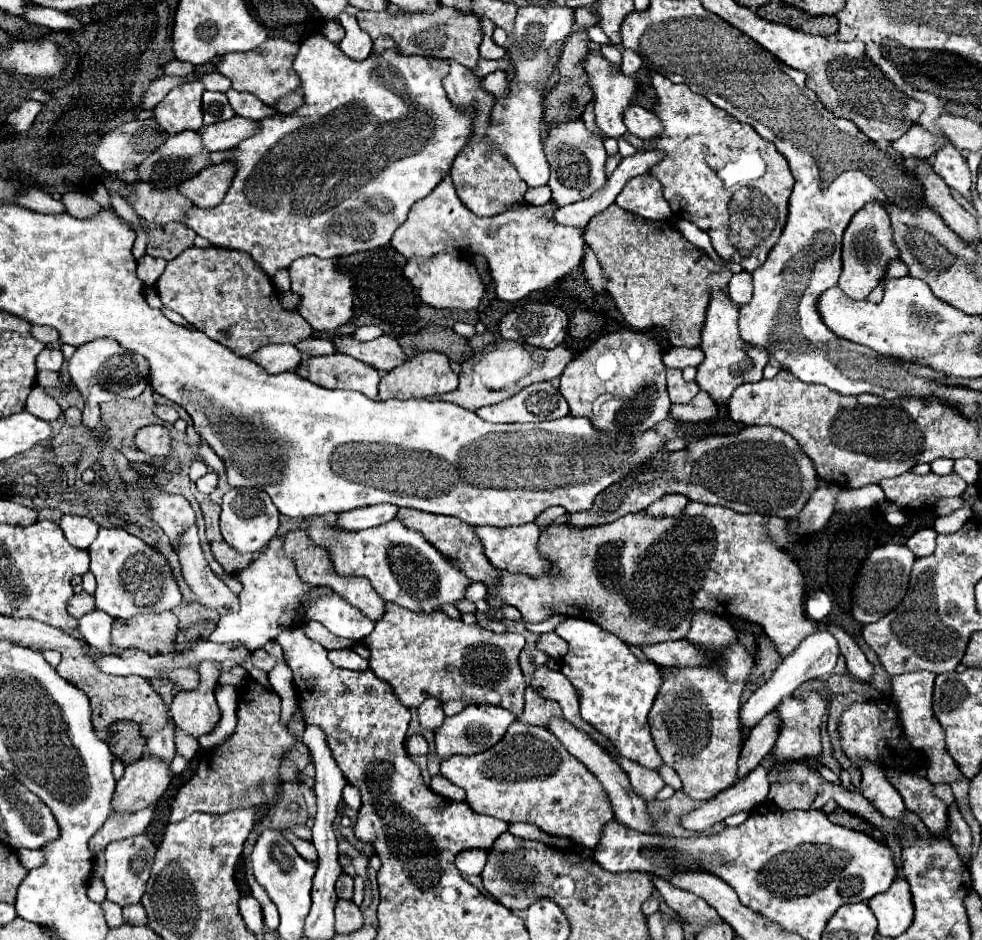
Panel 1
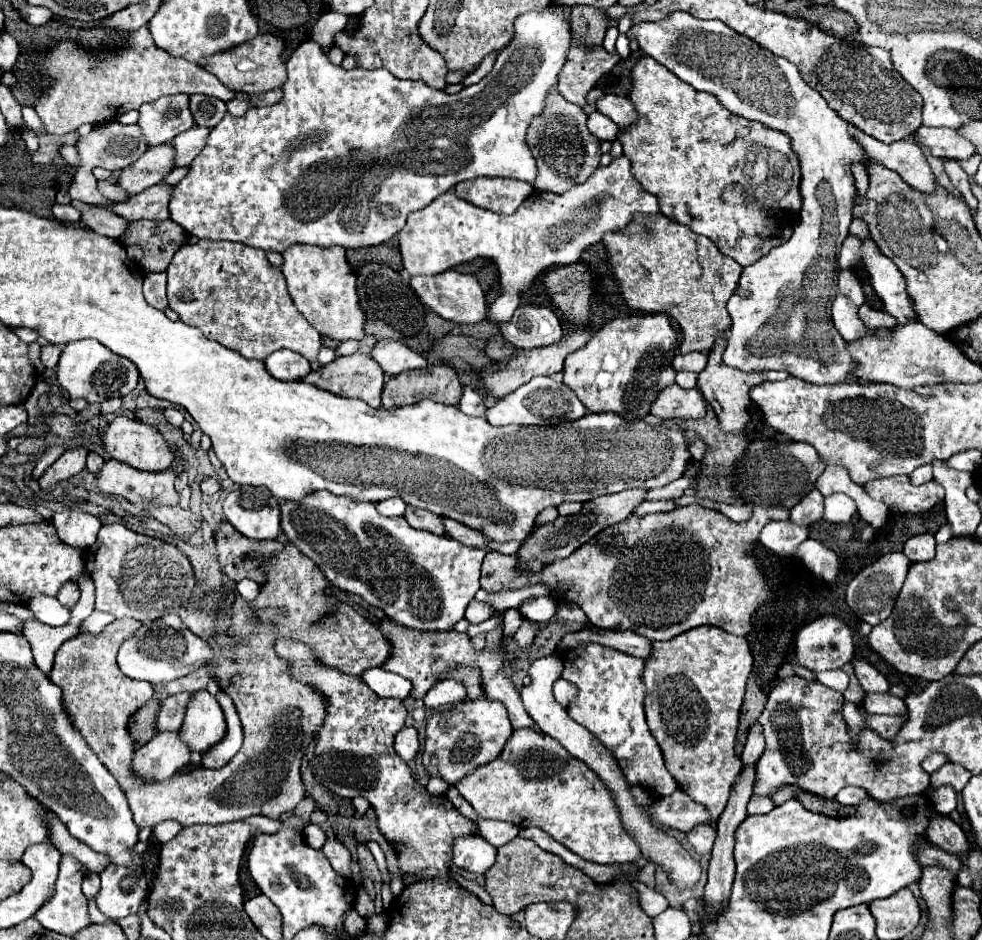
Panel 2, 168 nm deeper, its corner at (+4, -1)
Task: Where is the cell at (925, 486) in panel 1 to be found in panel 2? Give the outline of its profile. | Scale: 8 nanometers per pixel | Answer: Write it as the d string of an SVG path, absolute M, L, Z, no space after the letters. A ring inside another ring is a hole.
M904 475L876 479L876 481L872 481L872 483L866 483L864 489L866 489L866 493L868 493L872 499L884 501L886 507L888 507L892 513L924 513L924 511L928 511L930 507L934 507L936 503L940 503L940 501L944 499L944 487L942 487L938 481L930 481L930 483L924 483L924 485L916 487L916 485L912 485L910 479L904 477Z

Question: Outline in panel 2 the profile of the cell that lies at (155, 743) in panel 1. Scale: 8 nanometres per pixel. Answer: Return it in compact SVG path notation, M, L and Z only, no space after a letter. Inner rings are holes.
M178 693L178 695L170 695L164 703L162 709L158 713L158 721L156 727L158 731L176 731L182 723L184 717L184 705L188 703L190 693Z

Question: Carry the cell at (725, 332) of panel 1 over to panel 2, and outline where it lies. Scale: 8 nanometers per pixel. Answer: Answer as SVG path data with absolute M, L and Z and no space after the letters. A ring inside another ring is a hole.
M720 333L716 343L712 345L710 353L708 353L708 365L704 371L698 373L698 389L702 391L704 399L712 405L712 409L716 411L718 419L720 419L720 427L726 433L742 433L746 429L748 419L748 405L750 405L750 397L748 391L750 387L758 385L764 381L764 373L762 371L740 371L734 367L728 367L722 363L722 353L726 347L726 333Z

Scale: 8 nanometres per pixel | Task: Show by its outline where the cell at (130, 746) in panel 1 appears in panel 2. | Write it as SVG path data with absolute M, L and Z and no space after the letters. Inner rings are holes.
M150 699L144 707L140 707L140 711L136 711L130 721L128 721L128 731L132 741L140 747L146 745L154 735L156 735L156 713L158 713L160 705L156 699Z

